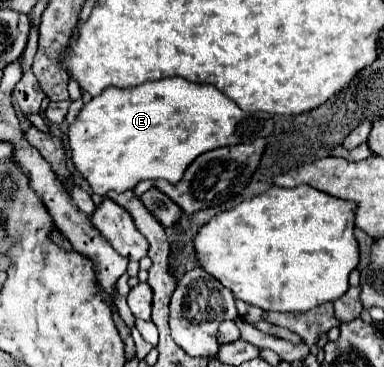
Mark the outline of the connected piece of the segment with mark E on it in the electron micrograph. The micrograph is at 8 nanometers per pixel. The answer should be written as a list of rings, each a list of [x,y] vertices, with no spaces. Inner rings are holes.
[[[170,77],[162,81],[152,81],[132,89],[108,87],[90,103],[86,103],[68,129],[72,161],[76,169],[88,179],[96,195],[106,195],[108,191],[128,191],[134,189],[144,179],[166,179],[176,183],[182,179],[186,167],[204,151],[212,151],[226,145],[252,143],[258,137],[268,137],[274,131],[272,115],[264,111],[246,113],[232,99],[220,93],[214,85],[192,83],[180,77]]]

